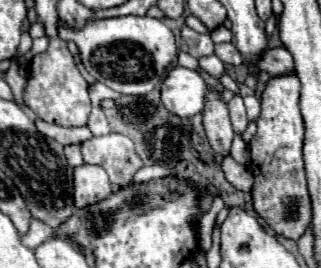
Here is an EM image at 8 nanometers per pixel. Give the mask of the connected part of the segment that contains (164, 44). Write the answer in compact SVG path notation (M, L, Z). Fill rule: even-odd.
M120 16L106 20L90 20L84 28L68 34L80 50L84 68L94 80L106 84L120 94L142 96L152 92L164 78L168 64L176 58L176 42L172 30L158 18Z

